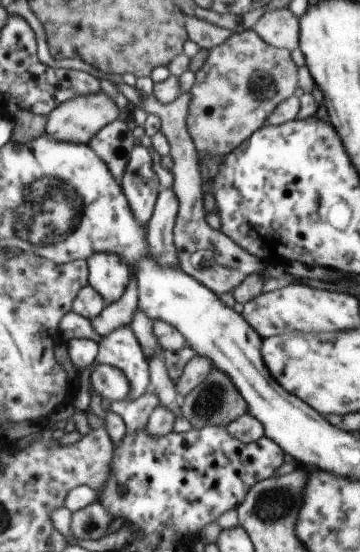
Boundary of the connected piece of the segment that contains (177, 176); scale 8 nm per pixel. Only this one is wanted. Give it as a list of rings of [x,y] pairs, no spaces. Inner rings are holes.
[[[123,82],[115,86],[132,106],[136,104],[136,108],[142,108],[144,112],[152,112],[160,119],[159,130],[168,142],[169,156],[173,162],[170,170],[172,174],[171,188],[175,191],[179,201],[178,216],[175,218],[174,226],[174,244],[178,255],[178,267],[217,296],[234,290],[252,273],[269,271],[269,267],[264,264],[262,259],[256,258],[254,254],[248,254],[220,229],[213,230],[204,222],[206,212],[202,206],[202,186],[200,186],[202,178],[200,178],[200,170],[198,170],[198,151],[195,149],[195,143],[191,141],[191,135],[187,133],[185,126],[190,91],[180,94],[174,100],[170,100],[168,104],[160,104],[153,94],[142,96],[133,86]]]

